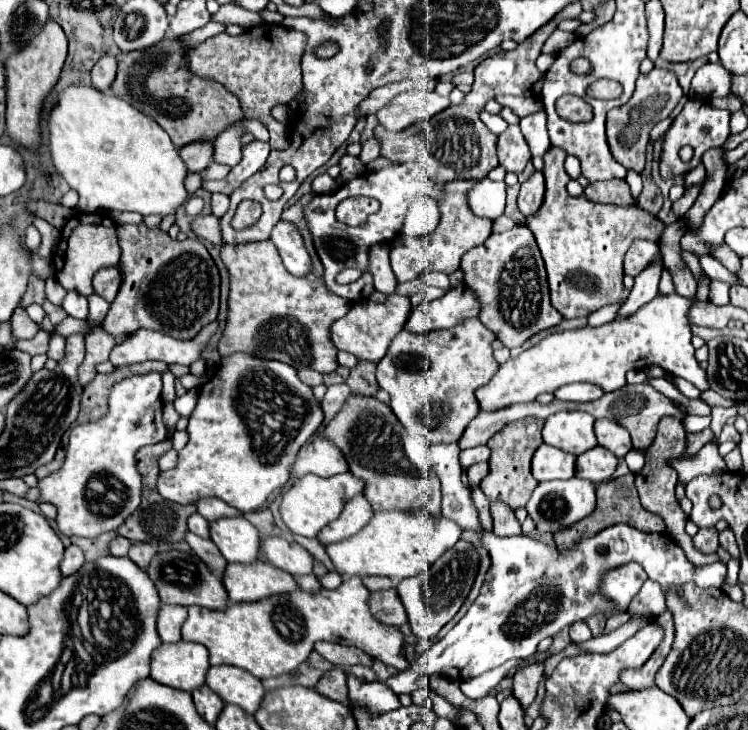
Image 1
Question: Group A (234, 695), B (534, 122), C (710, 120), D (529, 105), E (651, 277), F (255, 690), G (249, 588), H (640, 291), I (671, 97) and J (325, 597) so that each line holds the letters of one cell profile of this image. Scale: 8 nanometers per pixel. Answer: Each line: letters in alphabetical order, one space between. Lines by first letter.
A F
B
C
D
E H
G
I
J

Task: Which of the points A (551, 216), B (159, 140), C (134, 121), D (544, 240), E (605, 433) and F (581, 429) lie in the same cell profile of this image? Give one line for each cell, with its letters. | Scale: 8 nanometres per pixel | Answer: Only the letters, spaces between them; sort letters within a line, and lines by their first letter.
A D
B C
E
F

